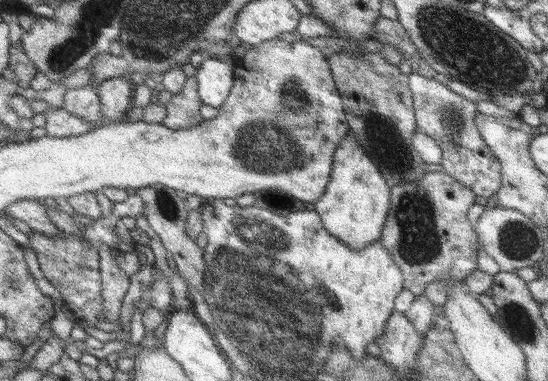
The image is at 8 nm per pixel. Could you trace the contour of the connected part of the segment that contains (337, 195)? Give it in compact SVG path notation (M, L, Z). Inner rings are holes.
M352 132L340 141L332 163L330 181L323 198L314 203L314 212L322 218L324 228L336 240L352 249L362 249L370 242L380 240L382 229L390 211L391 188L376 163L364 151Z

